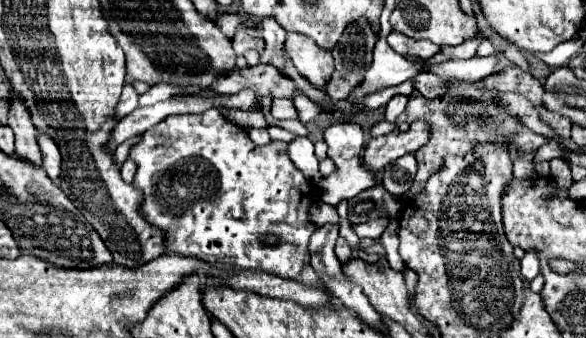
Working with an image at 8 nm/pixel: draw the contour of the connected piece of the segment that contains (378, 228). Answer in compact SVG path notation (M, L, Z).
M383 216L383 218L377 218L377 220L369 220L367 224L353 226L353 228L355 228L355 232L357 232L359 238L379 238L391 222L393 220L389 216Z

